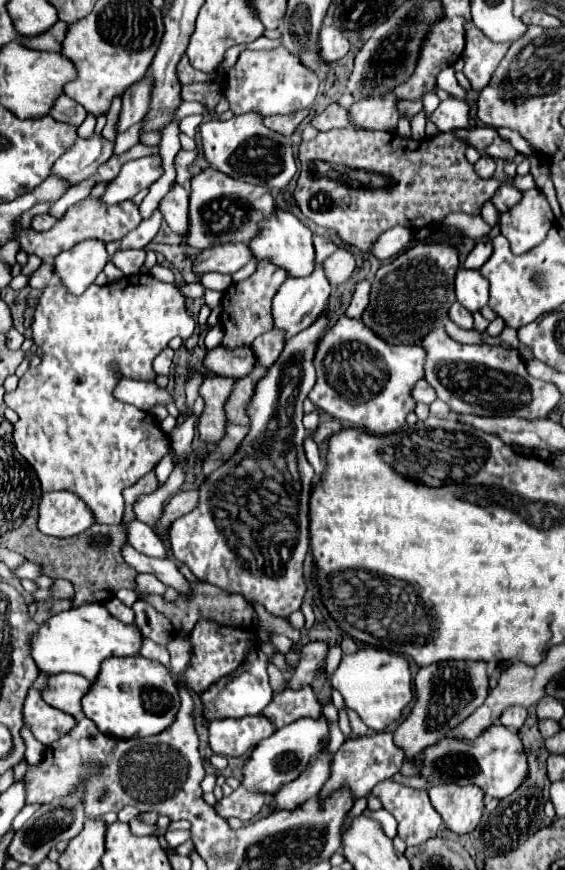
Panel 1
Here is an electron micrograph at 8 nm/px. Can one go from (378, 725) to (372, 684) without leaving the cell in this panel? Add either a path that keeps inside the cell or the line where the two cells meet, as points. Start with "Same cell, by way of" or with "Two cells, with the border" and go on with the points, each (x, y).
Same cell, by way of (374, 720)

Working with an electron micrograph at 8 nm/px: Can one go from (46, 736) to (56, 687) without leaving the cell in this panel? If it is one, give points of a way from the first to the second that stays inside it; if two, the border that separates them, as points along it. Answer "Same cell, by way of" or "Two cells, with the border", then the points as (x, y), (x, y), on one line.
Two cells, with the border (50, 675), (46, 688), (42, 693), (43, 700), (49, 706), (76, 717)

